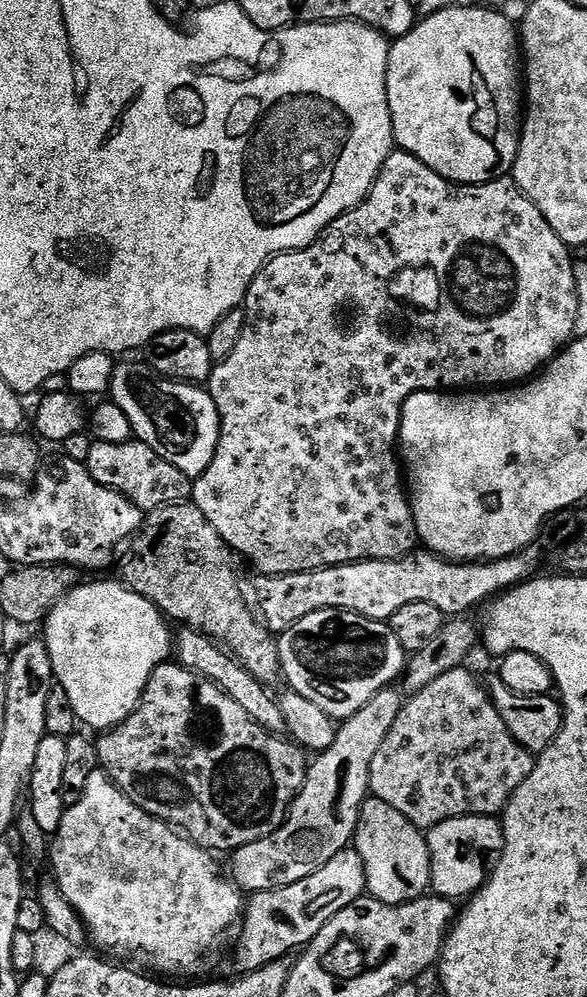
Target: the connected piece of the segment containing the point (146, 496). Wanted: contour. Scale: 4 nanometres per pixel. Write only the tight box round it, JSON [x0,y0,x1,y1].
[86,438,193,514]

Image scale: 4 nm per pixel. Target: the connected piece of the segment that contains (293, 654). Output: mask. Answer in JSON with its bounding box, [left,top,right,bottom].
[279,608,406,722]

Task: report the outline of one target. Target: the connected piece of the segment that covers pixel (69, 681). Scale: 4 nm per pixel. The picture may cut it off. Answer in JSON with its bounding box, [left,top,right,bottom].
[42,580,174,734]

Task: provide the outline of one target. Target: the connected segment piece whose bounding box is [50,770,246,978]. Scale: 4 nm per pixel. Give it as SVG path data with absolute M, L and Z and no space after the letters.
M97 770L94 774L90 774L90 778L86 778L86 786L82 795L75 802L69 803L64 810L64 817L58 826L58 830L54 833L54 839L50 844L50 855L52 854L52 868L56 871L54 882L60 888L60 893L64 895L66 902L70 904L72 909L80 915L80 919L84 921L84 927L90 933L90 940L93 940L101 953L112 956L129 956L132 960L137 960L140 964L145 964L153 973L159 974L164 978L172 978L168 976L192 976L188 978L196 978L200 971L203 970L203 960L207 958L211 952L216 952L220 948L220 943L224 940L224 935L228 931L237 927L238 921L242 916L242 909L245 907L246 900L239 888L232 883L227 875L224 876L220 872L216 872L216 864L213 853L203 848L197 848L187 836L181 834L177 829L173 828L164 820L159 820L150 815L146 810L142 810L142 806L138 806L123 792L118 785L113 782L108 773L103 770Z

